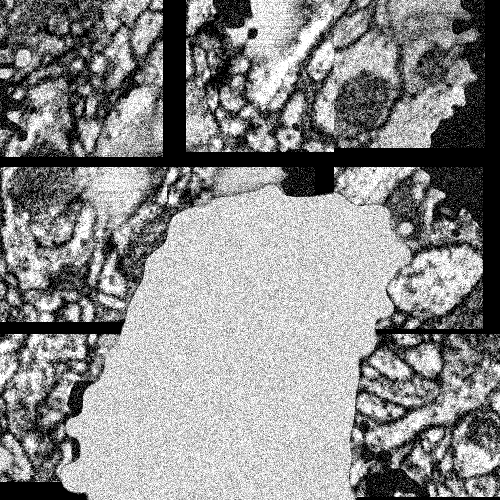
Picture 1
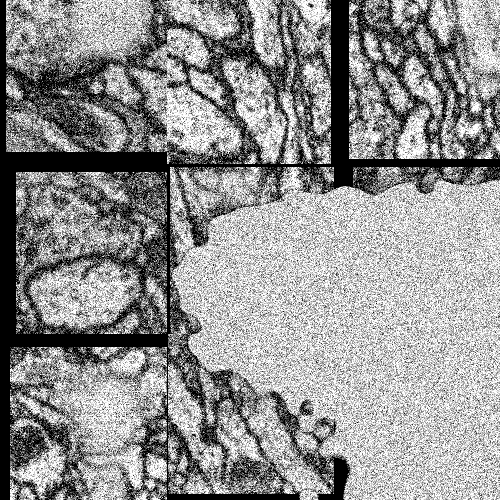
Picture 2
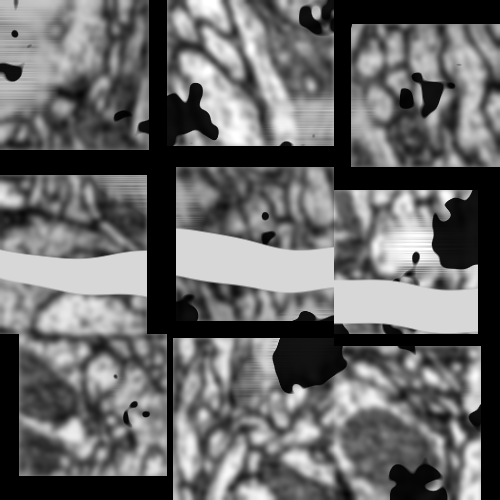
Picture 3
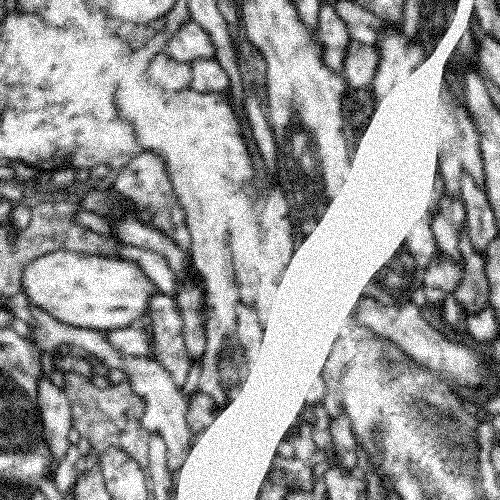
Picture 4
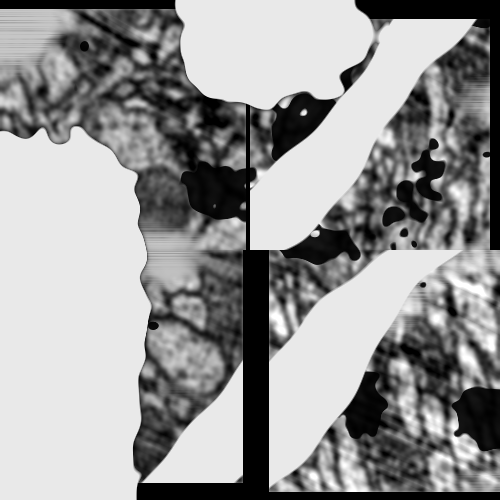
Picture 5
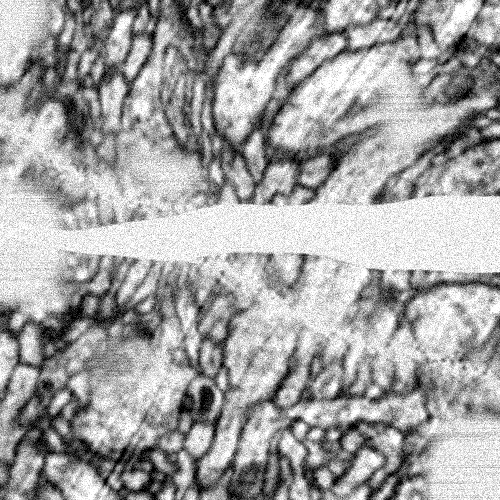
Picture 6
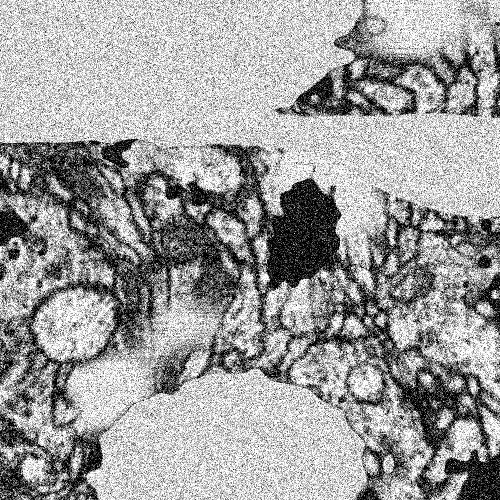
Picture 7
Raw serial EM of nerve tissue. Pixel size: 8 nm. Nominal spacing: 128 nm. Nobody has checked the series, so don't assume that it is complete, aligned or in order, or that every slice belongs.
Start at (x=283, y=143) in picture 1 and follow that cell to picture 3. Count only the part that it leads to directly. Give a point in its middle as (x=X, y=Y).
(x=274, y=191)

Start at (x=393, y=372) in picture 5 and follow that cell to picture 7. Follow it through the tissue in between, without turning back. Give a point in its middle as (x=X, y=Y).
(x=359, y=255)

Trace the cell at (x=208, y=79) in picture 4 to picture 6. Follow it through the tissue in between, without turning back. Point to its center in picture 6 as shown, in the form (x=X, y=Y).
(x=322, y=50)

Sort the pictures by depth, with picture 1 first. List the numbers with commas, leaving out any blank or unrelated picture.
1, 6, 2, 7, 5, 3, 4

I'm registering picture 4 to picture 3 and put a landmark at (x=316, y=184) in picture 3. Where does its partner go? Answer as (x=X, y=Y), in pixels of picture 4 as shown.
(x=274, y=184)

